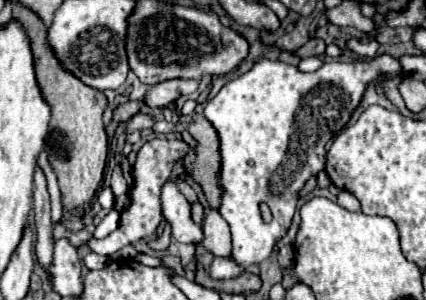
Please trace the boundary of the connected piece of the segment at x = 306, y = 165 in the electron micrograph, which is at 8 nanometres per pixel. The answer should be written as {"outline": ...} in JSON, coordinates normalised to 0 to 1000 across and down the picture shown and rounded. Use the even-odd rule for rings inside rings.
{"outline":[[[911,180],[883,187],[878,200],[845,200],[845,207],[784,200],[784,207],[756,213],[732,247],[714,247],[695,220],[681,220],[671,207],[615,193],[577,247],[526,280],[521,300],[498,333],[488,333],[488,347],[479,360],[479,387],[502,420],[516,460],[521,680],[516,680],[512,707],[535,740],[540,773],[545,773],[540,860],[502,853],[502,867],[488,893],[488,913],[502,933],[554,927],[568,907],[577,907],[577,887],[606,880],[638,847],[648,807],[662,793],[662,753],[681,760],[704,627],[714,620],[714,607],[728,587],[761,567],[770,473],[822,400],[826,367],[850,333],[859,280],[869,267],[892,267],[892,253],[906,253],[906,247],[944,253],[934,200],[925,200]],[[610,680],[629,680],[629,693],[638,707],[634,740],[615,740]]]}

